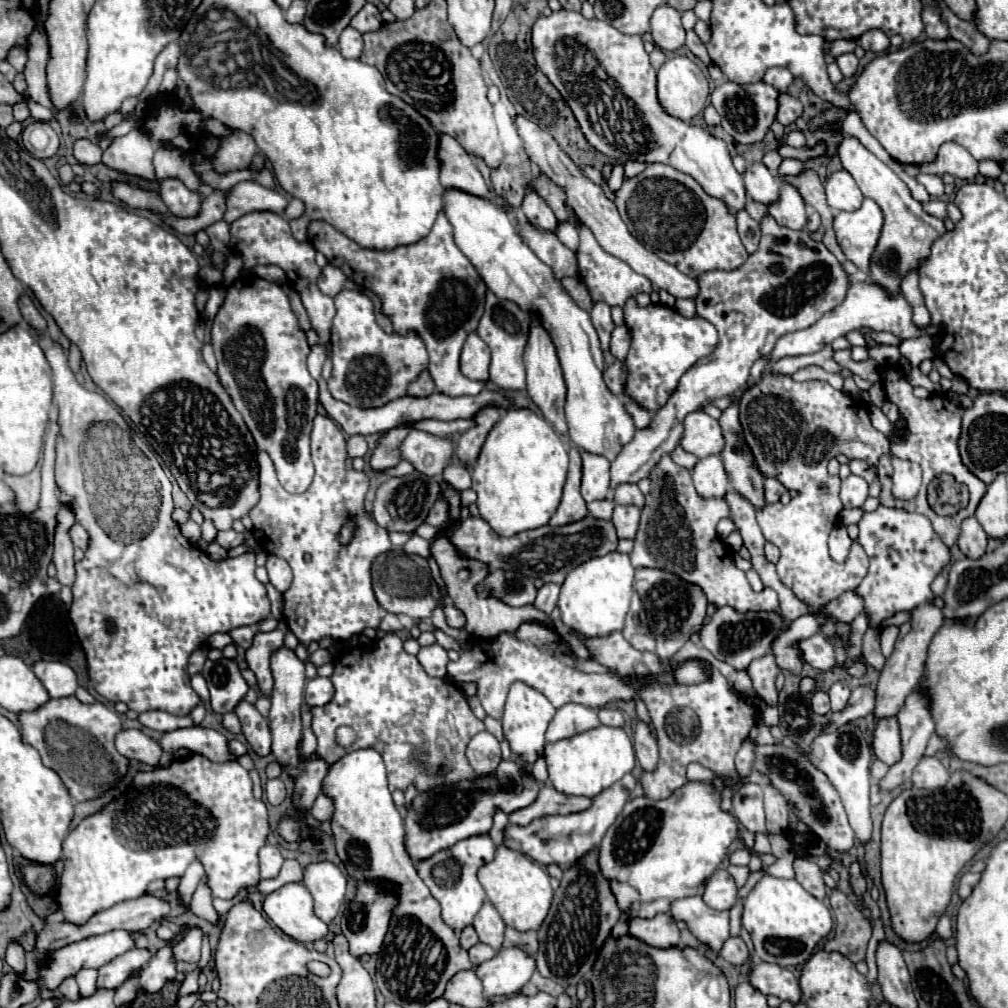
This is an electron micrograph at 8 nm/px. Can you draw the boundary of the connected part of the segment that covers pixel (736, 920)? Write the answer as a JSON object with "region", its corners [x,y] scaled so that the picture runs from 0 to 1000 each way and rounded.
{"region":[[[733,891],[731,897],[723,903],[725,905],[725,929],[731,929],[733,927],[733,921],[735,921],[735,905],[737,905],[737,893]]]}

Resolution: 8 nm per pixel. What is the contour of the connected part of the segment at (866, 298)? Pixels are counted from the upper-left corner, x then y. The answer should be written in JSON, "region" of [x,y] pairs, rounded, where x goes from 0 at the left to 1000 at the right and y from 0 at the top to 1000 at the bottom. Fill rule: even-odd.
{"region":[[[848,282],[842,286],[836,302],[832,302],[828,308],[816,312],[809,321],[805,321],[799,327],[791,327],[785,329],[781,333],[777,333],[777,337],[773,337],[773,341],[769,341],[769,349],[765,349],[765,353],[753,355],[747,363],[745,363],[745,375],[751,377],[757,369],[759,361],[767,361],[773,355],[779,353],[793,353],[793,351],[807,351],[813,349],[816,343],[824,341],[828,335],[836,333],[842,327],[852,327],[852,325],[864,325],[868,329],[886,329],[894,335],[910,335],[916,331],[916,327],[908,325],[908,321],[904,319],[904,304],[900,302],[900,298],[896,294],[888,294],[884,296],[876,286],[872,286],[870,282]]]}

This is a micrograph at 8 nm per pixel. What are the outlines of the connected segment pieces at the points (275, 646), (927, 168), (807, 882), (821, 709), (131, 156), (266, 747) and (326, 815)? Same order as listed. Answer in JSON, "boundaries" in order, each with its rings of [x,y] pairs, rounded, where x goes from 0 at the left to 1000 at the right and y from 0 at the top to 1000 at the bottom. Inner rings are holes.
{"boundaries":[[[[277,617],[277,623],[271,627],[253,627],[251,639],[243,647],[243,655],[245,655],[247,663],[253,667],[255,681],[263,690],[267,690],[269,683],[271,683],[271,671],[269,671],[267,655],[269,655],[271,647],[281,643],[283,629],[285,629],[285,621],[281,617]]],[[[947,141],[934,143],[934,147],[932,147],[926,161],[898,163],[896,169],[902,175],[910,175],[912,171],[914,173],[928,173],[928,175],[943,173],[943,175],[953,177],[953,179],[965,179],[971,173],[969,159],[955,145],[951,145]]],[[[791,851],[789,853],[789,867],[791,867],[793,877],[803,887],[807,887],[811,893],[818,893],[820,879],[818,879],[818,873],[816,873],[816,863],[809,855],[799,853],[799,851]]],[[[811,685],[811,687],[807,688],[805,700],[807,700],[807,706],[809,706],[809,708],[822,708],[822,690],[820,690],[820,687]]],[[[130,129],[126,135],[114,137],[114,141],[102,151],[102,163],[122,173],[138,175],[142,179],[154,179],[152,167],[154,145],[144,129]]],[[[237,696],[231,704],[241,720],[241,728],[245,732],[245,736],[249,738],[249,742],[257,748],[263,750],[269,746],[269,726],[267,726],[267,718],[265,714],[257,708],[257,704],[247,698],[247,696]]],[[[316,788],[311,802],[309,802],[309,810],[316,815],[322,815],[322,813],[328,813],[330,810],[330,794],[324,790],[324,788]]]]}

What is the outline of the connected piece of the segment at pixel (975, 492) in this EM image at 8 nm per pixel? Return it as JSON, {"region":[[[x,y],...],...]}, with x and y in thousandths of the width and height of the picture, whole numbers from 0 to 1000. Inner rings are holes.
{"region":[[[876,365],[874,369],[876,373],[876,385],[878,385],[878,391],[880,391],[880,397],[888,399],[892,403],[892,409],[894,413],[900,417],[900,433],[898,437],[894,438],[894,442],[884,442],[884,450],[890,452],[890,454],[898,454],[898,456],[904,456],[904,458],[910,458],[916,466],[916,482],[912,486],[912,490],[906,494],[906,496],[890,496],[884,488],[884,454],[882,452],[876,452],[870,460],[870,474],[876,482],[874,486],[874,500],[876,502],[884,502],[884,504],[896,504],[896,506],[902,506],[902,508],[910,508],[910,510],[918,510],[924,518],[926,518],[926,524],[928,528],[932,528],[936,532],[936,538],[939,542],[945,542],[951,528],[953,528],[953,518],[961,512],[967,510],[969,506],[969,500],[973,498],[973,494],[977,492],[977,486],[979,482],[973,478],[973,476],[967,476],[967,472],[963,472],[963,468],[959,468],[959,464],[955,464],[955,458],[951,456],[951,446],[949,446],[949,435],[951,435],[951,425],[953,425],[953,403],[949,403],[947,399],[936,395],[936,393],[924,393],[920,397],[914,397],[906,391],[906,383],[902,381],[902,377],[896,373],[896,369],[892,365]],[[932,470],[943,470],[947,472],[949,478],[957,480],[961,484],[961,500],[959,504],[955,504],[949,512],[945,514],[939,514],[939,512],[930,512],[924,502],[920,500],[920,494],[918,494],[918,486],[922,482],[922,478],[932,472]]]}

